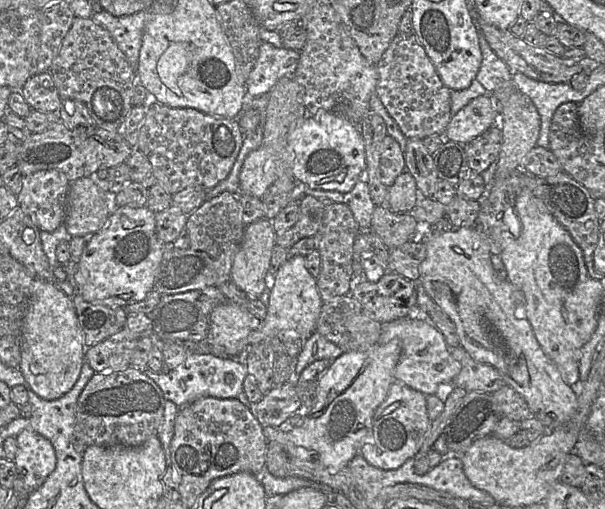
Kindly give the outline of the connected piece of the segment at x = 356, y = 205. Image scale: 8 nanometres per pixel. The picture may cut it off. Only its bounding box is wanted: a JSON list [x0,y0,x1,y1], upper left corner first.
[303,170,375,230]

